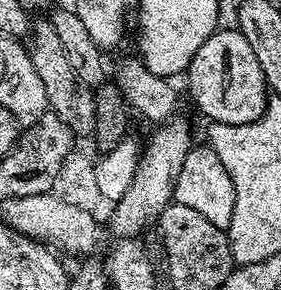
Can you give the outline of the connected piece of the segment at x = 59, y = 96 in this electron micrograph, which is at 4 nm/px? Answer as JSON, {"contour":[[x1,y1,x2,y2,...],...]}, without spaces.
{"contour":[[52,20,32,22,32,41,29,58,31,63,35,63,35,72,39,74,39,79,43,82,43,91,47,91,48,108,55,115,59,115,59,119,63,119,63,123,67,123,67,127,71,127,75,135,92,134,95,127,93,89,84,85,75,67,71,67,67,55,63,52,63,43,59,40,59,35,55,35]]}

